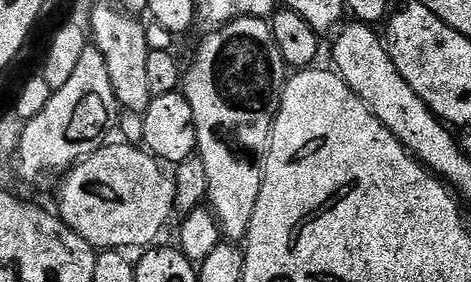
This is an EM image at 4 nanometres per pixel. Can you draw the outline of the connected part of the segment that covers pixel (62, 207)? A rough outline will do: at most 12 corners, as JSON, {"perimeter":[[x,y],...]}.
{"perimeter":[[107,143],[56,212],[95,249],[142,250],[175,215],[149,151]]}

